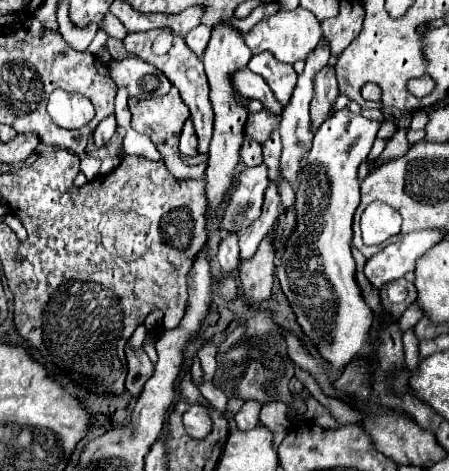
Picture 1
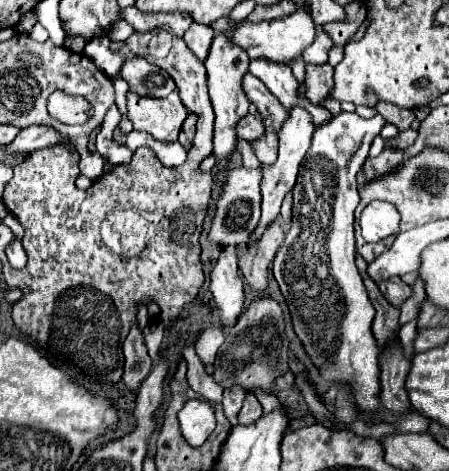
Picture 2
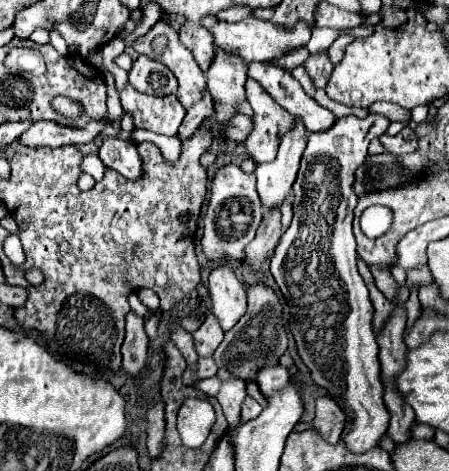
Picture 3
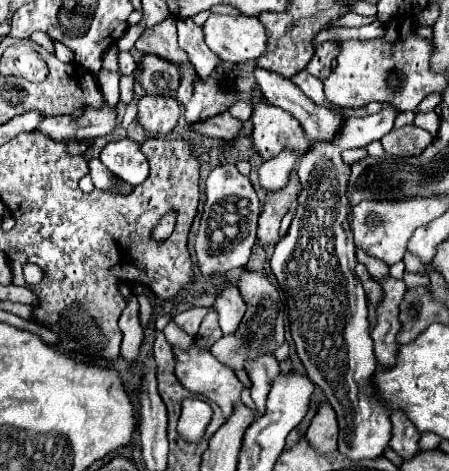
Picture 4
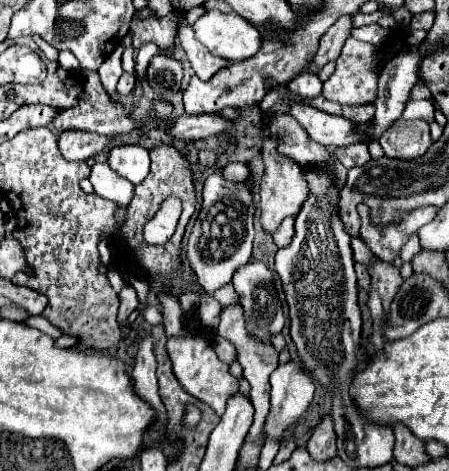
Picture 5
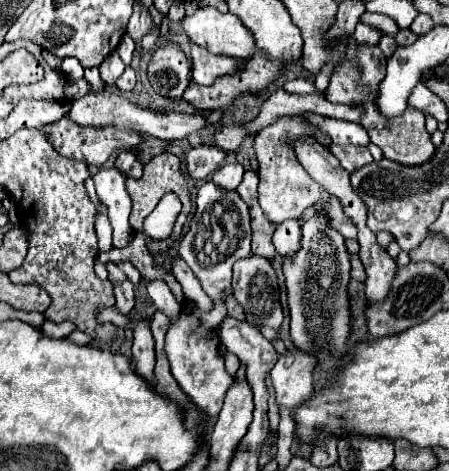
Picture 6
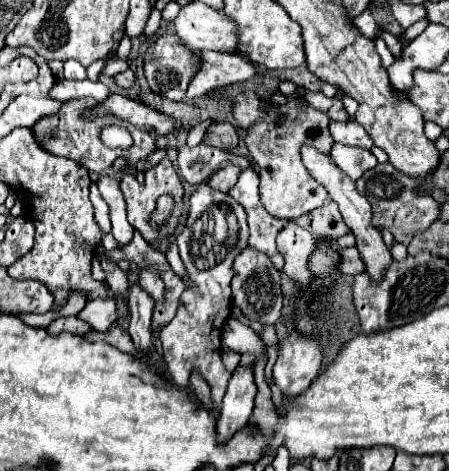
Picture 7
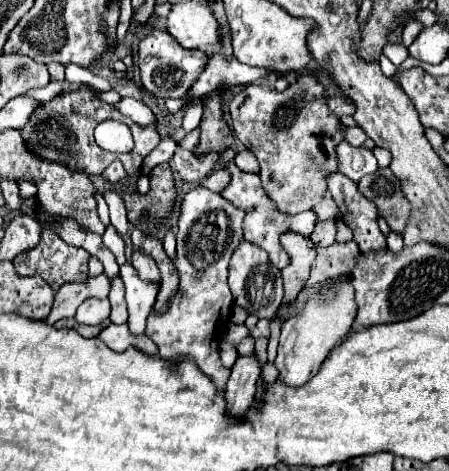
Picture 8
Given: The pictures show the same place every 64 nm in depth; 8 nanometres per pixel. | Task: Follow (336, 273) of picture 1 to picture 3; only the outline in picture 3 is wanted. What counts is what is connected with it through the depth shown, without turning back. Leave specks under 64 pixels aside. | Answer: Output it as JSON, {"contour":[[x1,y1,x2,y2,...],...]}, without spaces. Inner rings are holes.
{"contour":[[370,114,364,120,356,116,344,116,338,118,328,130,310,134,298,178,292,186,294,218,280,244,276,246,270,262,270,272,290,308,290,332,298,344,298,354,310,368,314,382,324,386,328,394,332,394,332,398,344,408,346,428,342,432,342,440,352,452,366,452,368,448,376,446,380,436,388,430,390,420,382,400,384,386,380,382,378,342,372,332,374,308,368,296,368,288,356,268,356,240,352,234,354,206,358,204,358,196,354,192,354,174,368,156,370,140,380,138,388,126,390,120,380,114]]}

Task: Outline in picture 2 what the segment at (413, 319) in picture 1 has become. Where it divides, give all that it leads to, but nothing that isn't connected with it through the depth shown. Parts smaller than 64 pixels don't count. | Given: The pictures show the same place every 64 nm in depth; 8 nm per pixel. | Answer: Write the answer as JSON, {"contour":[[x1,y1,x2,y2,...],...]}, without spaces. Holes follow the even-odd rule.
{"contour":[[420,278,412,284,413,295,409,297,400,307,400,325,417,318,421,312,422,303,426,296,424,296,424,284,420,284]]}

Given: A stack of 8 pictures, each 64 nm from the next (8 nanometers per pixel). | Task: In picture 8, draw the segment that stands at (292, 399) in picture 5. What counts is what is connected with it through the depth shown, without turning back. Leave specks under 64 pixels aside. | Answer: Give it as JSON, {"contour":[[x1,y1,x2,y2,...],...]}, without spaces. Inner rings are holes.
{"contour":[[350,280,346,282,334,282,326,286,322,292,314,294,304,310,286,320,282,324,282,334,280,334,280,346,278,346,278,356,274,366,278,368,278,378,282,384,288,384,290,388,300,388,304,386,316,372,320,370,322,362,330,354,330,350,340,342,344,334,348,334,352,322,356,318,356,302,354,302,354,292]]}

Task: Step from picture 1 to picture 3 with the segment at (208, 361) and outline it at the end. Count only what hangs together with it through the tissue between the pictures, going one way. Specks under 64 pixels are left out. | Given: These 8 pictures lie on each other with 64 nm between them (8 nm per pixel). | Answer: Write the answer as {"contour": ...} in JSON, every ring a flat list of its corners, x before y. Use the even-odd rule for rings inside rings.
{"contour":[[208,316,202,326,194,332,194,346,196,346,196,352,200,358,208,358,214,354,214,350,220,346,224,338,224,330,220,328,216,316]]}

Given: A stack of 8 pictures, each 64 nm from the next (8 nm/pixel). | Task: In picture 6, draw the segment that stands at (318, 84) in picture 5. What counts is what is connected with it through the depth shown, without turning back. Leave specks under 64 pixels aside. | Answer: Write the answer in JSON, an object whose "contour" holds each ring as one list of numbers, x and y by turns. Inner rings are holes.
{"contour":[[296,78,296,80,286,82,284,90,290,94,312,94,312,92,316,92,316,86,310,78]]}

